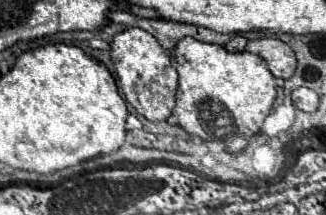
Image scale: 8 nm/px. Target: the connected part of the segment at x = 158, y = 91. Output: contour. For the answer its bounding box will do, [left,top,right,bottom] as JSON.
[111,28,177,122]

